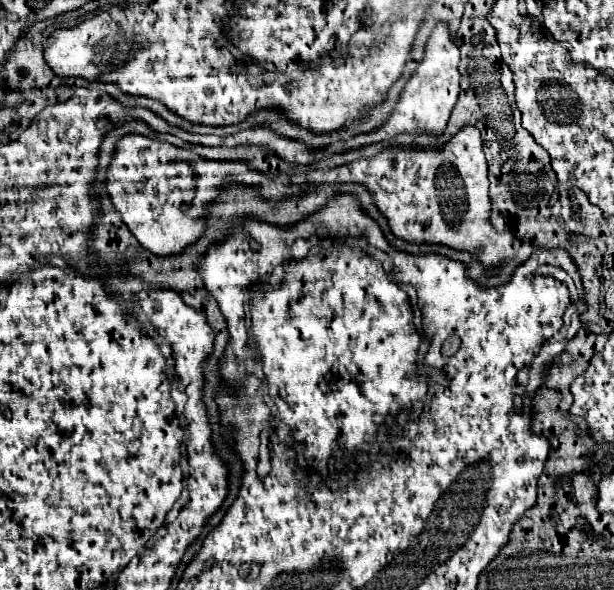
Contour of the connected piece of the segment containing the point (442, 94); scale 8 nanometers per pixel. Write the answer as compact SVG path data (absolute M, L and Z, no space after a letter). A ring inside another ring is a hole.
M436 25L426 51L424 51L424 59L418 63L416 73L412 75L412 79L406 83L400 101L396 105L394 115L388 119L388 123L368 135L358 135L356 139L348 139L342 143L332 145L332 153L344 153L350 149L358 149L358 147L366 147L372 143L380 143L386 141L398 133L426 133L426 135L442 135L446 131L450 113L456 105L460 87L458 87L458 61L460 61L460 53L458 47L454 45L454 41L450 39L450 33L446 33L444 25Z

